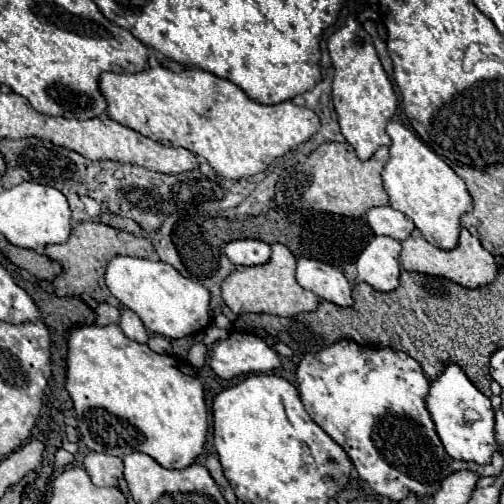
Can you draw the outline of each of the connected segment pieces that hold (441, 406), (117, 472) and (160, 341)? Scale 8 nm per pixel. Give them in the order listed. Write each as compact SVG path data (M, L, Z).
M450 364L438 380L432 382L428 394L428 410L436 424L436 432L446 448L446 452L464 462L488 464L494 452L500 452L500 444L494 436L494 410L490 398L484 396L462 372L460 366Z
M90 452L84 458L84 466L96 486L118 486L118 480L122 478L124 470L124 464L118 456L100 452Z
M152 336L148 340L148 346L158 354L168 354L170 352L170 340L164 338L164 336Z

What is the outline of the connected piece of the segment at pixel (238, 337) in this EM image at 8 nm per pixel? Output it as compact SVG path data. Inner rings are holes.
M230 332L230 336L226 340L220 340L214 344L210 366L220 378L234 380L236 376L260 374L260 372L270 372L270 370L278 368L280 356L266 344L264 338L260 338L254 332Z

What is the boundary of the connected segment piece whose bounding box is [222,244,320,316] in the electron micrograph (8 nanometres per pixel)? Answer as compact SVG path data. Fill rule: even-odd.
M274 244L272 246L272 258L262 264L262 266L238 266L228 280L224 280L222 288L222 298L226 306L234 314L244 314L244 312L266 312L266 314L276 314L276 316L294 316L300 312L312 312L320 304L320 298L308 290L304 290L296 278L296 258L292 252L282 246Z

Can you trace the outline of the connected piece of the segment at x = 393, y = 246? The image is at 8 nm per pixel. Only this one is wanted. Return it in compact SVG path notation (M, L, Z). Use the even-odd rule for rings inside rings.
M376 236L360 254L356 268L358 280L370 284L378 292L392 292L400 278L400 242L388 236Z

